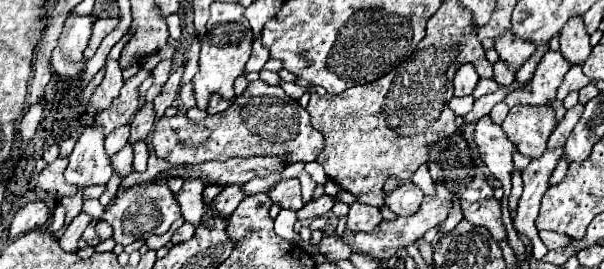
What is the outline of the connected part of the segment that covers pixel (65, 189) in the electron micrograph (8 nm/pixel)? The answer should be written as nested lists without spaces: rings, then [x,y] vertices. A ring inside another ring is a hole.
[[[57,158],[45,170],[41,170],[39,172],[39,186],[43,190],[59,196],[59,198],[63,198],[63,196],[75,196],[77,186],[67,184],[65,176],[63,176],[63,172],[67,168],[67,162],[69,162],[67,158]]]

